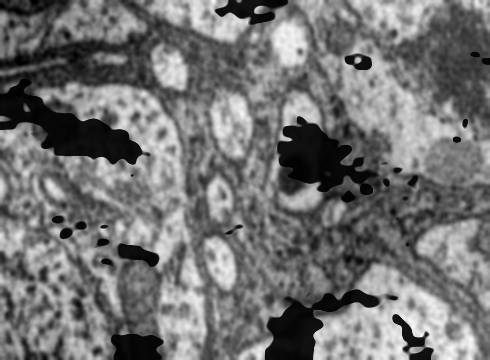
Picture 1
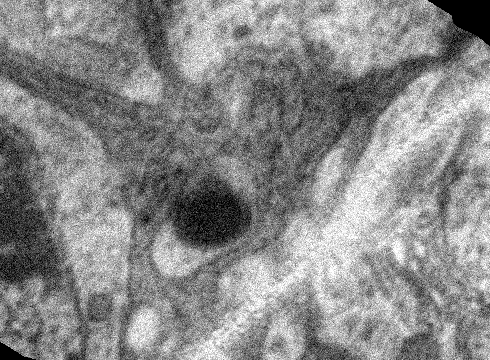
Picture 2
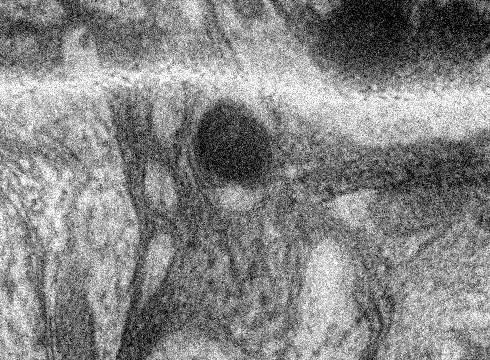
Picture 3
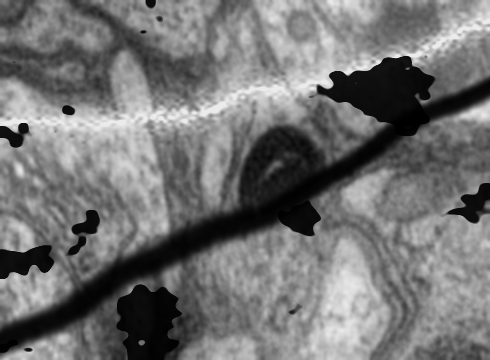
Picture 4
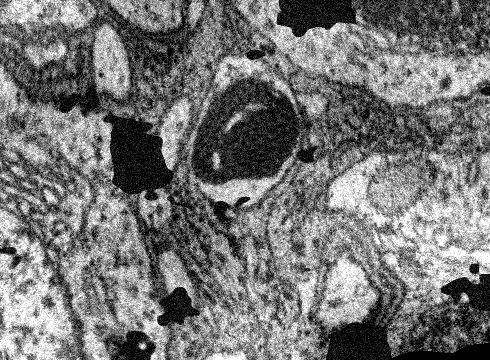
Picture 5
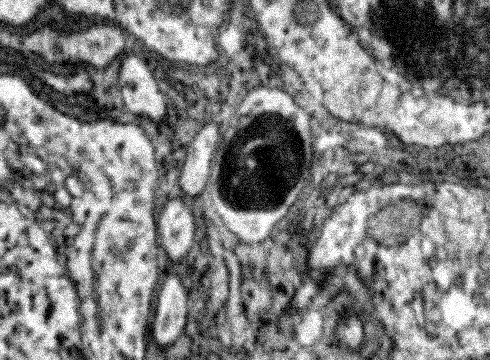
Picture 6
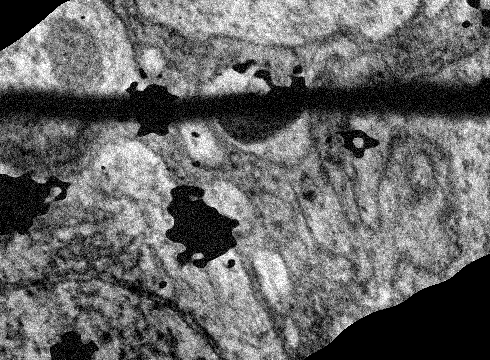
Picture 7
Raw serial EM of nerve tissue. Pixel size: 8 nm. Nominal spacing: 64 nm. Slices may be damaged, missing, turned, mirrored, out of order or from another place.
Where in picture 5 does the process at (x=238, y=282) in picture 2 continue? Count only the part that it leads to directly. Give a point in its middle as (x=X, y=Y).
(x=177, y=119)

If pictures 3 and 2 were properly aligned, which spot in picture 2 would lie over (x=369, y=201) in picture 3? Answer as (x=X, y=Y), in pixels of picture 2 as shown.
(x=131, y=88)

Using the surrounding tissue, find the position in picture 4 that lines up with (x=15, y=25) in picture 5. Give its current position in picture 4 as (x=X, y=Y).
(x=32, y=54)

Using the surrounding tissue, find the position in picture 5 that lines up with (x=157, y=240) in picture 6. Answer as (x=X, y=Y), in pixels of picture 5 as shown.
(x=140, y=228)

